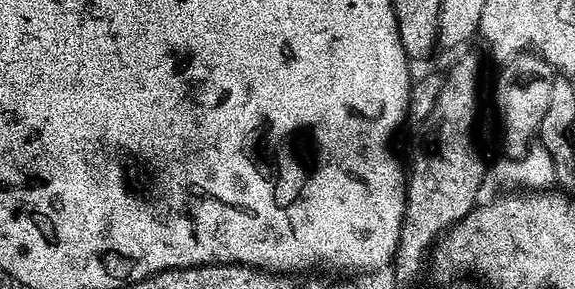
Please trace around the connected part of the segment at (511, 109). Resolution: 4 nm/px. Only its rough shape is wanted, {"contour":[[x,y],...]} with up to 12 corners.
{"contour":[[530,49],[501,67],[502,151],[524,157],[556,72]]}

